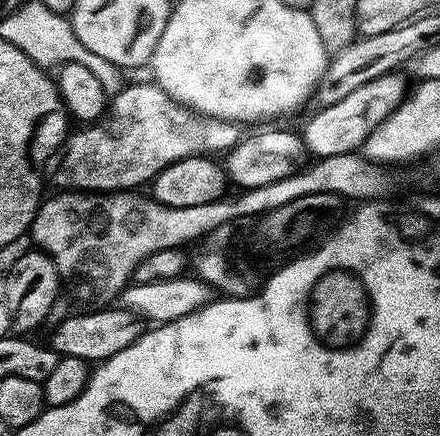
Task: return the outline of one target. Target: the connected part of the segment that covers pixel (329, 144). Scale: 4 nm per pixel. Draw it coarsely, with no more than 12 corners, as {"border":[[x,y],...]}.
{"border":[[397,72],[319,108],[302,132],[318,159],[359,150],[404,100]]}

